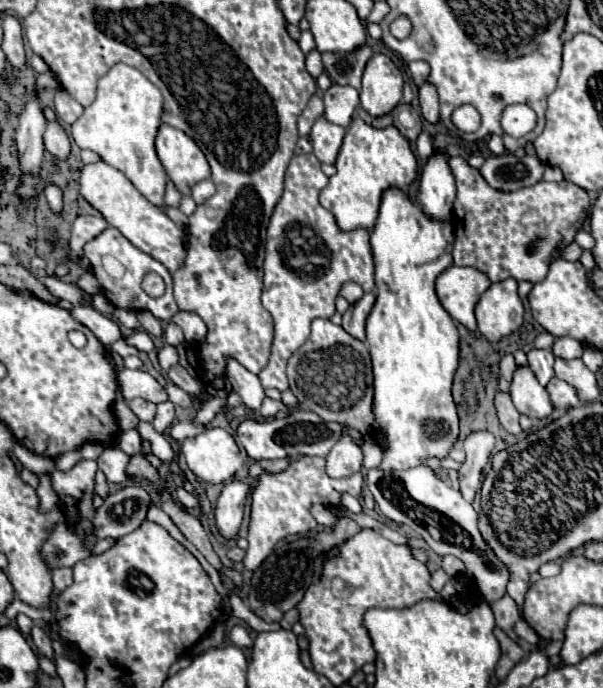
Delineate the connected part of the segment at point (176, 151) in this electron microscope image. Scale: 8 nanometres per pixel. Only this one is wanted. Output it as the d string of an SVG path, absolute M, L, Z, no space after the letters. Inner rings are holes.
M161 124L155 148L163 168L167 170L171 182L181 194L189 196L191 188L197 182L211 178L211 168L205 154L183 130Z

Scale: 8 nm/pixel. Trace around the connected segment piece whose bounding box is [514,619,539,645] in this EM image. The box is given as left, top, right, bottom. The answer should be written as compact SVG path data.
M519 619L519 621L516 622L514 631L520 639L531 645L536 645L539 641L539 636L523 619Z

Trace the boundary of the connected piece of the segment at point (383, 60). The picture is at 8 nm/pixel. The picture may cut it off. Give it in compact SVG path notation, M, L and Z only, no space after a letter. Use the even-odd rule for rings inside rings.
M373 54L363 72L361 106L371 116L393 110L403 96L403 74L385 54Z

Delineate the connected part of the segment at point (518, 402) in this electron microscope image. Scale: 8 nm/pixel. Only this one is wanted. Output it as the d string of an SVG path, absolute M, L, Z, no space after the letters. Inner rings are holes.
M517 366L509 392L515 408L521 414L531 418L547 418L553 410L547 390L537 382L537 376L529 366Z

